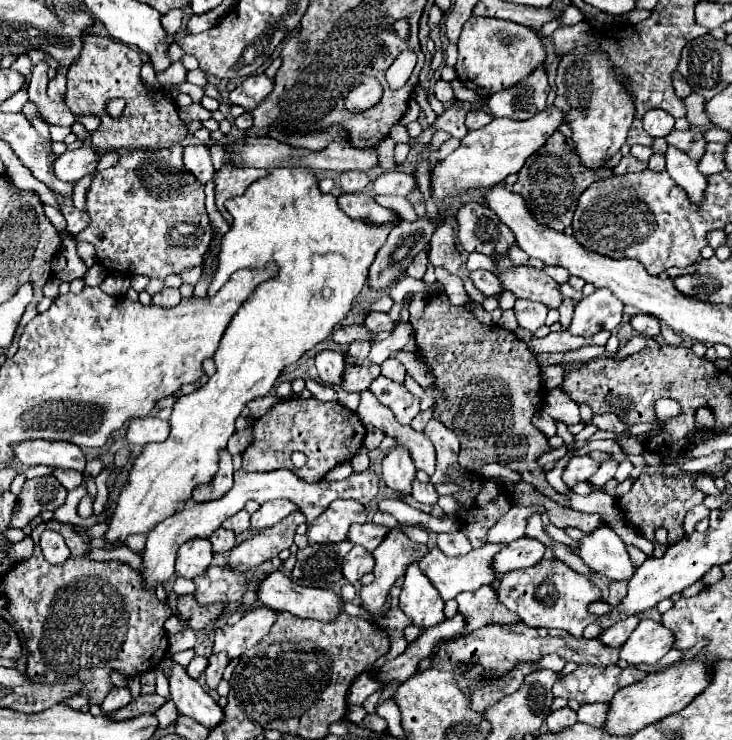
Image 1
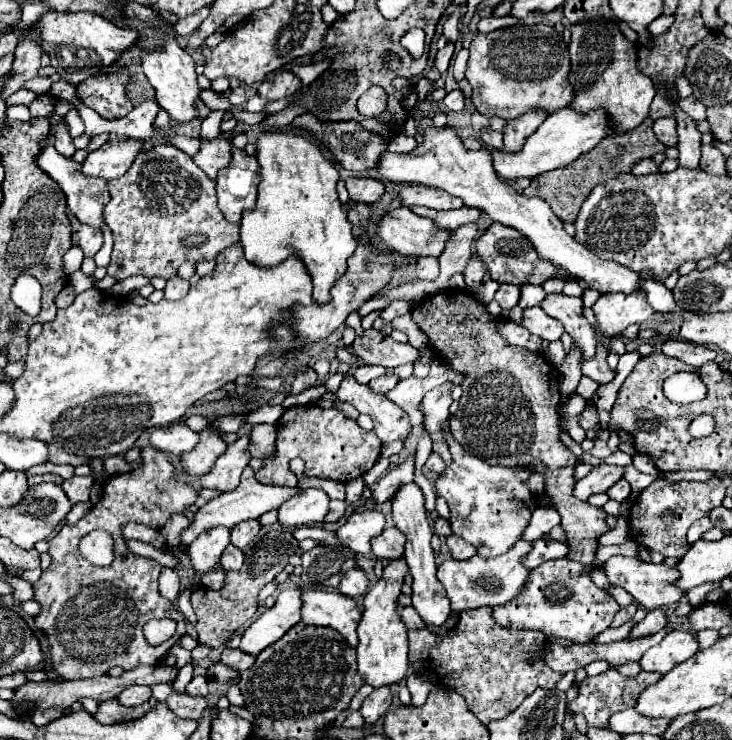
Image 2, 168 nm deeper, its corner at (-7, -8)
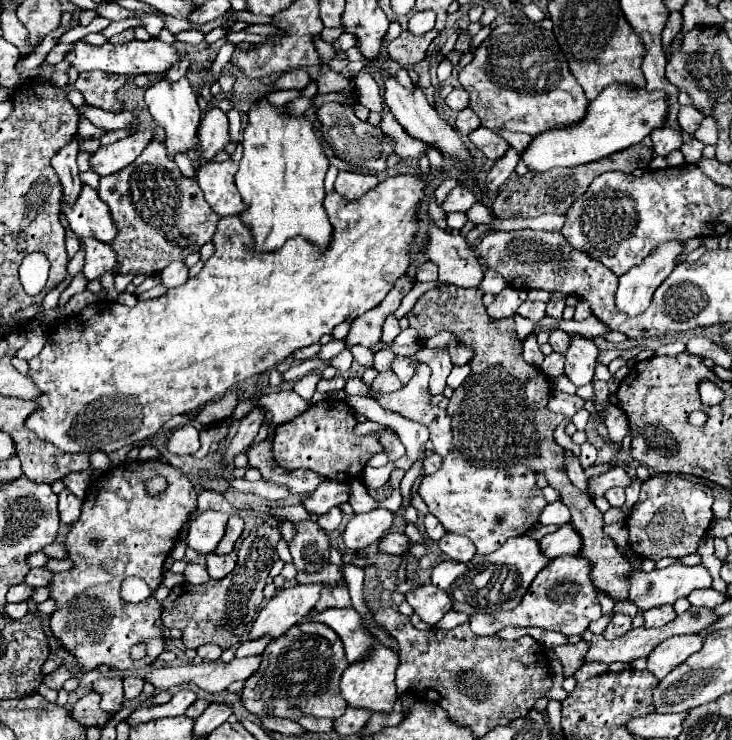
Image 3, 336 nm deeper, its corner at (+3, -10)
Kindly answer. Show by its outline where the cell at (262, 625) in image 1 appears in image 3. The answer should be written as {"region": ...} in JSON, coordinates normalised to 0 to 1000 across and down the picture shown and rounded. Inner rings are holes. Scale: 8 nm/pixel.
{"region":[[[400,792],[392,797],[381,797],[362,822],[357,822],[346,849],[340,854],[340,865],[351,865],[351,859],[387,859],[398,846],[408,843],[419,827],[433,816],[439,792]]]}

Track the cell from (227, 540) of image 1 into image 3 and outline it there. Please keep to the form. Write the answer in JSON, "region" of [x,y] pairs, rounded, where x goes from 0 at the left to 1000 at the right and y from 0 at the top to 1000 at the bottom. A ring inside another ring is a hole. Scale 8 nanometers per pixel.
{"region":[[[288,746],[286,751],[280,751],[280,757],[283,757],[286,778],[288,778],[291,784],[299,784],[299,781],[310,778],[310,776],[318,770],[318,765],[321,765],[321,759],[324,759],[324,749],[316,746],[316,749],[305,749],[305,751],[302,751],[302,749]]]}

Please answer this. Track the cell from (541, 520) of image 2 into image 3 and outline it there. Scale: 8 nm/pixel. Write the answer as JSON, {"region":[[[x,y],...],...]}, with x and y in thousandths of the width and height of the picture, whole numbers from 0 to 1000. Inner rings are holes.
{"region":[[[764,676],[755,678],[755,681],[747,681],[736,697],[736,708],[742,711],[750,711],[750,708],[761,708],[761,711],[769,711],[775,708],[780,700],[777,695],[777,686],[772,681],[766,681]]]}

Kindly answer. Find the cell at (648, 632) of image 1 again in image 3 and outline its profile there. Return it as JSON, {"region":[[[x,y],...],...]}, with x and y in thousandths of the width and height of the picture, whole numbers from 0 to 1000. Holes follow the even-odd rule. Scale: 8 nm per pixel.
{"region":[[[960,857],[917,859],[906,865],[898,876],[892,876],[892,881],[884,886],[884,905],[892,908],[892,914],[906,916],[925,897],[930,897],[944,884],[958,878],[958,873],[960,873]]]}

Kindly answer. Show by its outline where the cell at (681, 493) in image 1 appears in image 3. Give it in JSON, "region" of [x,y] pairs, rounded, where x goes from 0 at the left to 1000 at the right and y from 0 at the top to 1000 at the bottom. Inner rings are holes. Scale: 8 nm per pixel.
{"region":[[[892,643],[876,657],[873,678],[865,684],[862,695],[857,697],[857,714],[859,714],[859,732],[867,749],[876,754],[903,757],[908,751],[939,751],[952,743],[955,727],[969,714],[969,705],[974,700],[971,681],[974,681],[974,665],[969,657],[944,651],[936,646],[900,646]]]}

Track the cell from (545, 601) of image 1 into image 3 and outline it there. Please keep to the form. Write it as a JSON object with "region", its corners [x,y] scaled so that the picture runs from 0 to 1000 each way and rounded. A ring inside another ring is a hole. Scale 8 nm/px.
{"region":[[[791,749],[755,754],[728,784],[723,800],[714,805],[712,816],[695,827],[682,830],[646,830],[643,851],[652,859],[673,859],[690,846],[736,846],[745,851],[769,854],[772,859],[796,859],[802,846],[821,832],[821,819],[816,811],[816,795],[805,781],[805,759]]]}

